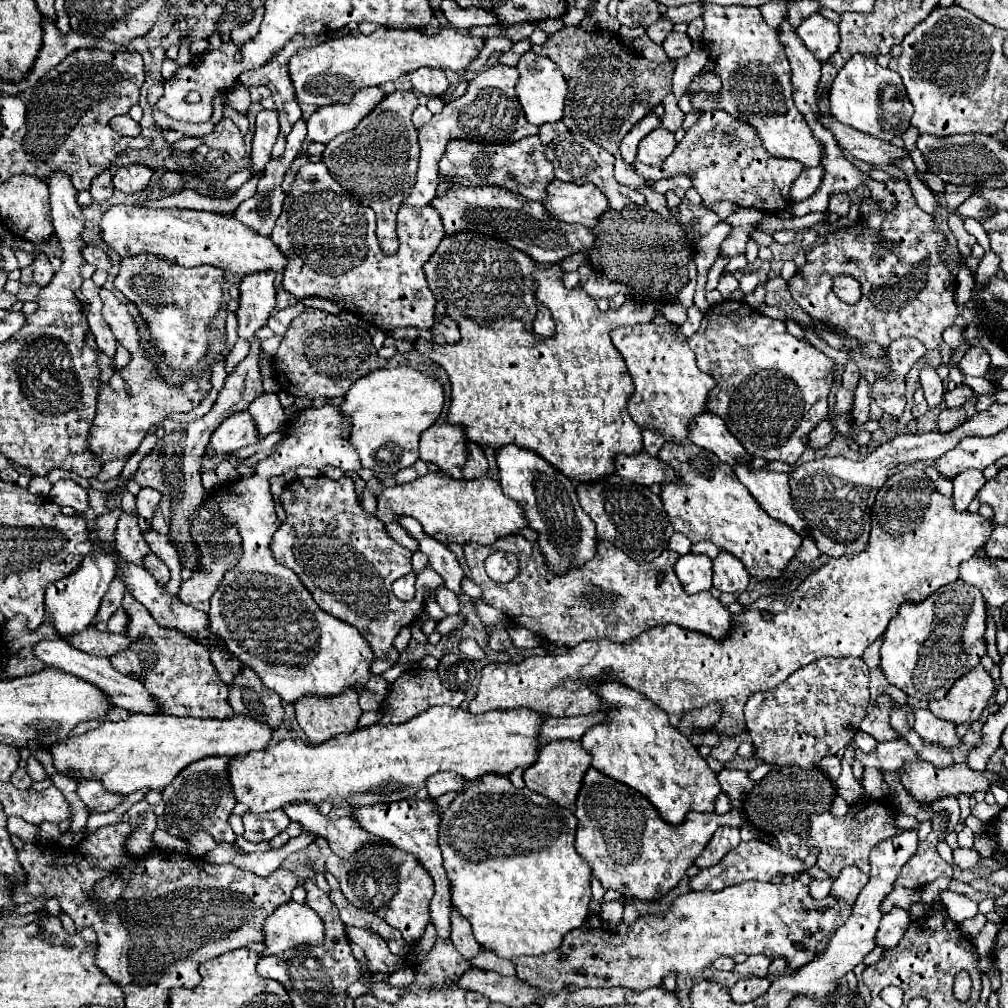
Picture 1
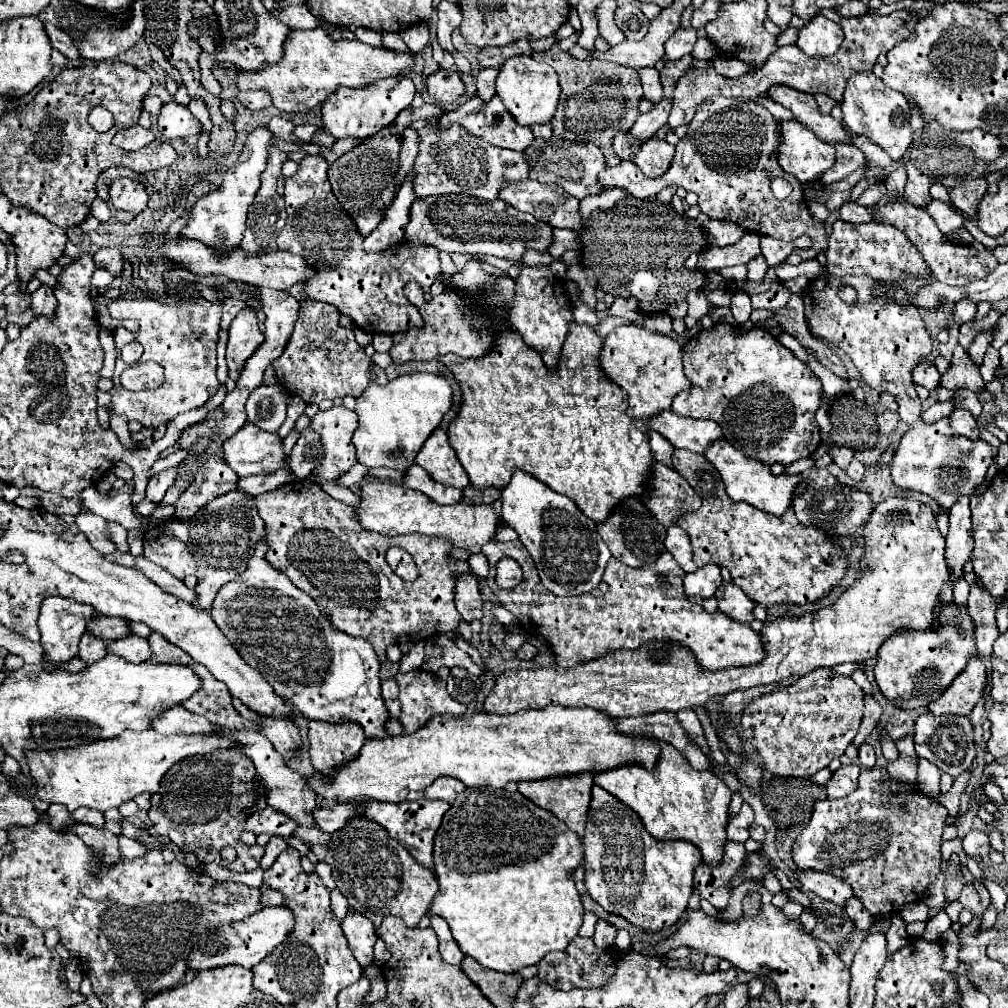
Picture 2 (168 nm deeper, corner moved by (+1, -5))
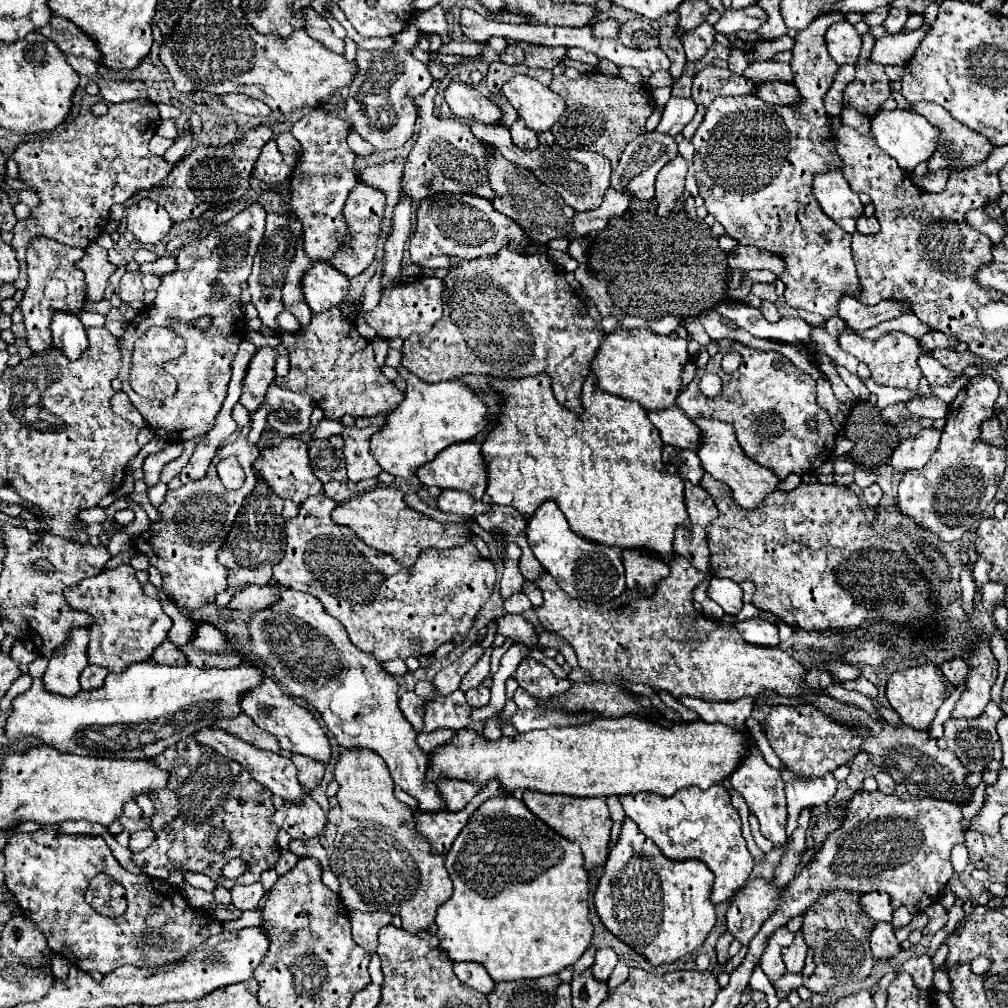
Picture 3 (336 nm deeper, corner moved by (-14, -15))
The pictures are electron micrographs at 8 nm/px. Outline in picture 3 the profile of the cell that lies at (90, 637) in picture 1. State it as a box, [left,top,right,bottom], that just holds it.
[151,641,187,665]

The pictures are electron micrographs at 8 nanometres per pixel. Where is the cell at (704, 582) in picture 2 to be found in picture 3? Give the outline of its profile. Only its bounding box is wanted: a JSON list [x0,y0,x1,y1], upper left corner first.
[707,577,743,615]

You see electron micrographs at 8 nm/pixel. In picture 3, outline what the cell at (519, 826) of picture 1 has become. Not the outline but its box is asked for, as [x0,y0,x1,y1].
[435,797,593,983]

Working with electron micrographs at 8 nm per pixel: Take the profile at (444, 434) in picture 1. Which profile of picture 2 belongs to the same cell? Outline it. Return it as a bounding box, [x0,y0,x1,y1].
[414,427,470,489]

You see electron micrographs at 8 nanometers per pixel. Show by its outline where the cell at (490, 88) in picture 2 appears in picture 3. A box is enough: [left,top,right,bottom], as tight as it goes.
[471,121,611,211]

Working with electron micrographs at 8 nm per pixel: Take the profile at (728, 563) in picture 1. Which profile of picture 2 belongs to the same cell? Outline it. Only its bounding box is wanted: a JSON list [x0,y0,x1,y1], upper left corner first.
[716,583,754,623]

